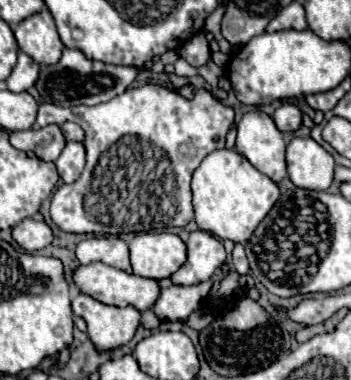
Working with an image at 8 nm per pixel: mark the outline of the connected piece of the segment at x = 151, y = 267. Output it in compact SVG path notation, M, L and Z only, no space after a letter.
M165 231L136 233L130 241L130 261L140 277L170 279L186 261L186 245L178 235Z

